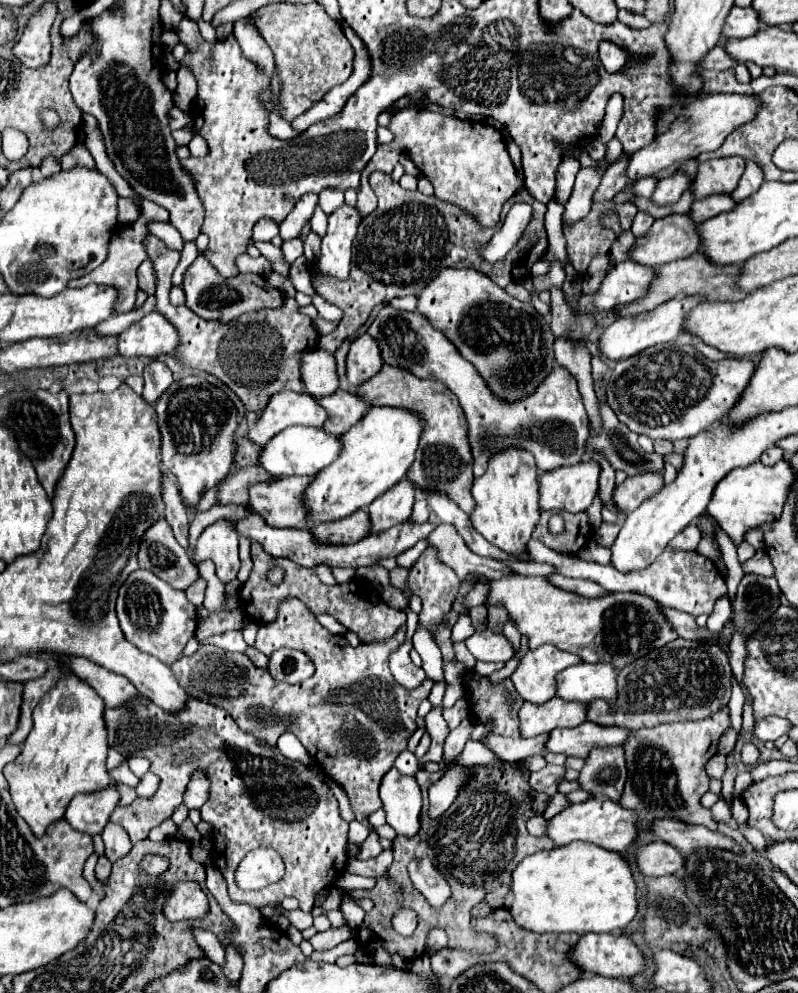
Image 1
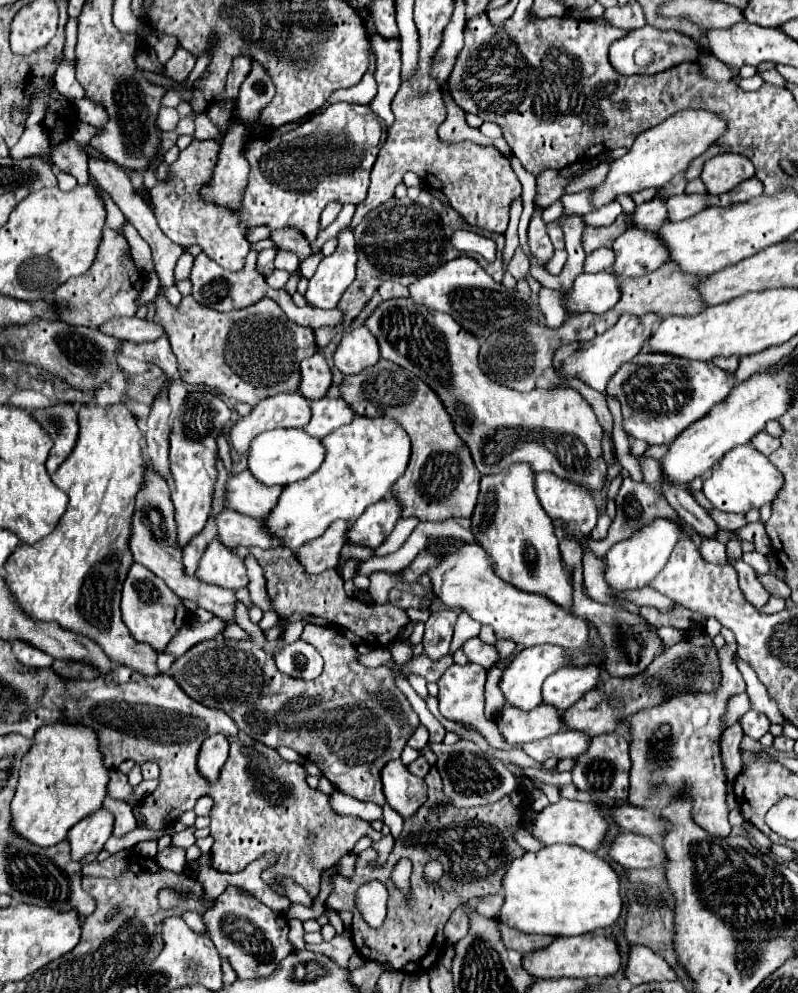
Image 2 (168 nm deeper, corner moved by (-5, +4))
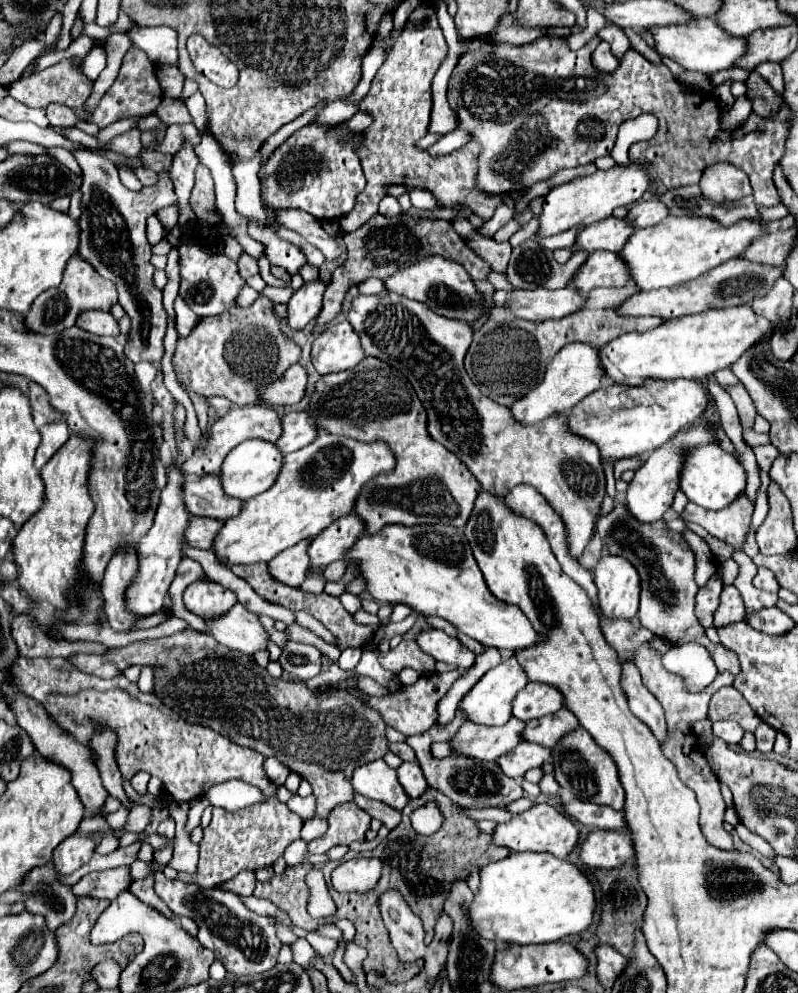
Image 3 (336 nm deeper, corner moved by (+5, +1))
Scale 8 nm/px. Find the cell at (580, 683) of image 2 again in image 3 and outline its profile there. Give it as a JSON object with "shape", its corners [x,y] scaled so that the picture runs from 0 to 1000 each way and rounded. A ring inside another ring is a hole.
{"shape":[[[660,688],[660,692],[645,700],[640,718],[653,726],[665,726],[701,716],[703,710],[706,700],[695,692],[680,688]]]}

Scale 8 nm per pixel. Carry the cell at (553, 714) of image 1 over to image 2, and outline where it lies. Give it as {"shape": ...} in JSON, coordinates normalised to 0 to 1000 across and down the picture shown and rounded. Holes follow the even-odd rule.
{"shape":[[[675,709],[663,717],[633,711],[623,723],[623,731],[638,749],[660,749],[698,739],[708,733],[708,727],[703,725],[703,715]]]}

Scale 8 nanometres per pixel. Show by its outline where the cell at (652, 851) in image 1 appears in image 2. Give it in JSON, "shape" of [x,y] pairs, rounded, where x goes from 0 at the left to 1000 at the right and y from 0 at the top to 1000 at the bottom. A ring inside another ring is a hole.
{"shape":[[[776,840],[768,846],[763,860],[783,874],[818,874],[833,870],[831,852],[801,840]]]}

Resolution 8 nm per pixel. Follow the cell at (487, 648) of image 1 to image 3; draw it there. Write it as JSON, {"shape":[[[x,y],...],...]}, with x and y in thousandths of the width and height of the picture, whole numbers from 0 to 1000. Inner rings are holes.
{"shape":[[[540,631],[530,633],[520,641],[520,648],[525,650],[525,654],[530,654],[545,666],[573,670],[578,676],[588,674],[593,670],[593,666],[595,666],[595,658],[593,656],[580,652],[573,644],[563,641],[553,633],[540,633]]]}

